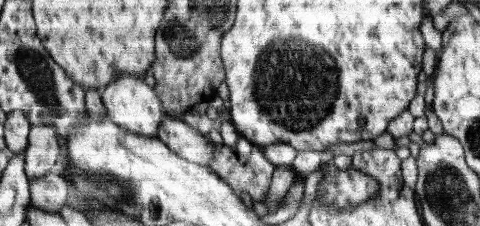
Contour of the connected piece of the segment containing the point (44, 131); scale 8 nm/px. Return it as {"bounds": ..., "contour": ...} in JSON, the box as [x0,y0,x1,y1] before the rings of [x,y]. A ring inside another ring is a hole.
{"bounds":[24,125,59,180],"contour":[[[33,125],[29,132],[29,146],[24,154],[24,170],[28,180],[42,178],[51,172],[59,159],[59,150],[54,126]]]}

